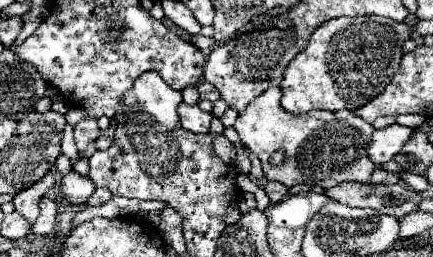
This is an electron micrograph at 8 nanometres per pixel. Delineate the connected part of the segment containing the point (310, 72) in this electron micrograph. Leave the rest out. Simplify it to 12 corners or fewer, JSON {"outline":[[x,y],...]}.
{"outline":[[337,17],[281,81],[281,107],[357,109],[399,69],[411,27]]}

